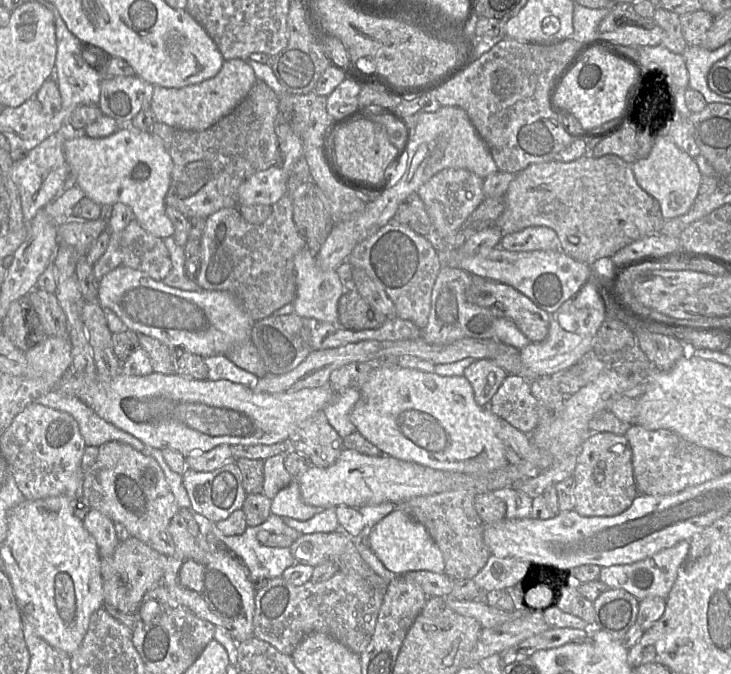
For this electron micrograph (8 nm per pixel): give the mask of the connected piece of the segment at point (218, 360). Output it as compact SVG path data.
M226 354L210 356L204 359L208 368L207 379L209 380L229 380L249 388L253 388L259 380L256 375L238 367Z

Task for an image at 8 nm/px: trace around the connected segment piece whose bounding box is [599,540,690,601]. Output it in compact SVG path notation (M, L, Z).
M680 541L673 547L643 560L631 564L618 564L601 567L599 580L609 588L621 588L632 594L638 601L648 597L660 597L666 599L676 580L677 571L686 559L690 549L689 541Z

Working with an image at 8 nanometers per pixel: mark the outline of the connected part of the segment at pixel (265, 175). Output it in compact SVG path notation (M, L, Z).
M278 166L256 172L238 188L238 205L272 206L287 194L288 175Z

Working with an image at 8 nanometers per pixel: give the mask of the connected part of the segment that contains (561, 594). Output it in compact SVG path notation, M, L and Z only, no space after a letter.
M549 572L555 582L553 583L556 594L554 595L555 604L563 612L572 614L584 620L589 626L594 623L593 602L585 598L578 590L581 584L571 572L568 572L569 578L565 582L558 572Z

